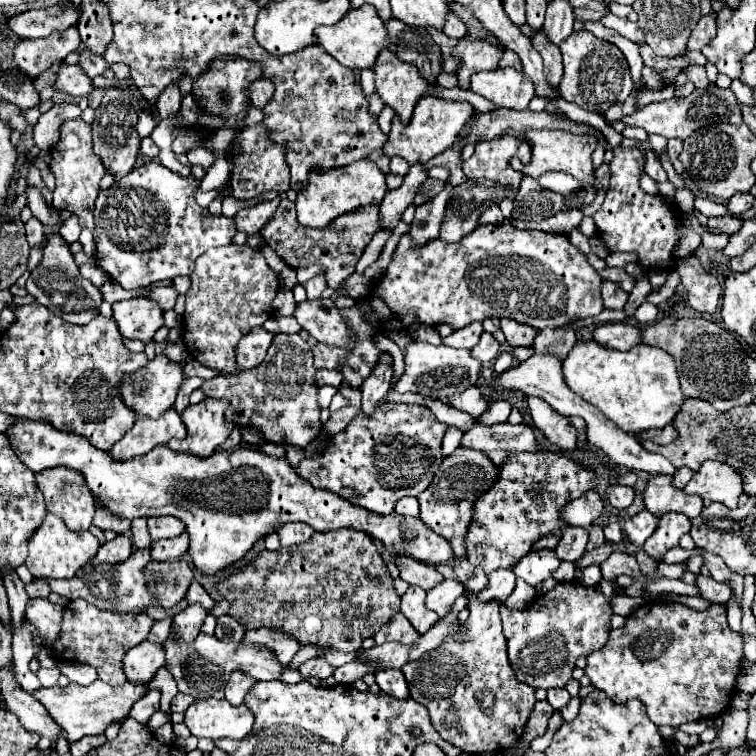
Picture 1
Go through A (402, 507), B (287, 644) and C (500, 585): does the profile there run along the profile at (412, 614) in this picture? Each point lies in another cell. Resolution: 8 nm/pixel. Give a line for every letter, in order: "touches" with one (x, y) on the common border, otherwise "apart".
A: apart
B: apart
C: apart

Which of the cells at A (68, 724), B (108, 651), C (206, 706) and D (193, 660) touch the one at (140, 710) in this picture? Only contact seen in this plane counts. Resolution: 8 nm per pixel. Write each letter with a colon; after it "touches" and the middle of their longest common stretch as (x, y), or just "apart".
A: touches (135, 701)
B: apart
C: apart
D: apart

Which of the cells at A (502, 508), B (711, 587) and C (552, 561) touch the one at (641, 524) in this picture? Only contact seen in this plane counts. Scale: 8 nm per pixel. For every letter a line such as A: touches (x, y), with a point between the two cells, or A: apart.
A: apart
B: apart
C: apart

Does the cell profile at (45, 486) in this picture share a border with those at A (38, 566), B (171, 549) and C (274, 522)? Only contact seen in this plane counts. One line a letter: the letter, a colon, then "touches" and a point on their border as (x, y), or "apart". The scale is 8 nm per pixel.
A: touches (65, 524)
B: apart
C: touches (73, 469)

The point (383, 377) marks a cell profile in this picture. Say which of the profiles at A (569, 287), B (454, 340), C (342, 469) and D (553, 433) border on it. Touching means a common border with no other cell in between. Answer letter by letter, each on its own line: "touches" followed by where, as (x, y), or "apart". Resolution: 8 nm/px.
A: touches (371, 370)
B: apart
C: touches (372, 411)
D: apart

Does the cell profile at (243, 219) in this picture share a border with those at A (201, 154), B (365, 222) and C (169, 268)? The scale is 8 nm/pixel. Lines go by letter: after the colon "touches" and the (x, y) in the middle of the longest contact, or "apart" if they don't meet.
A: apart
B: touches (271, 216)
C: touches (234, 224)

